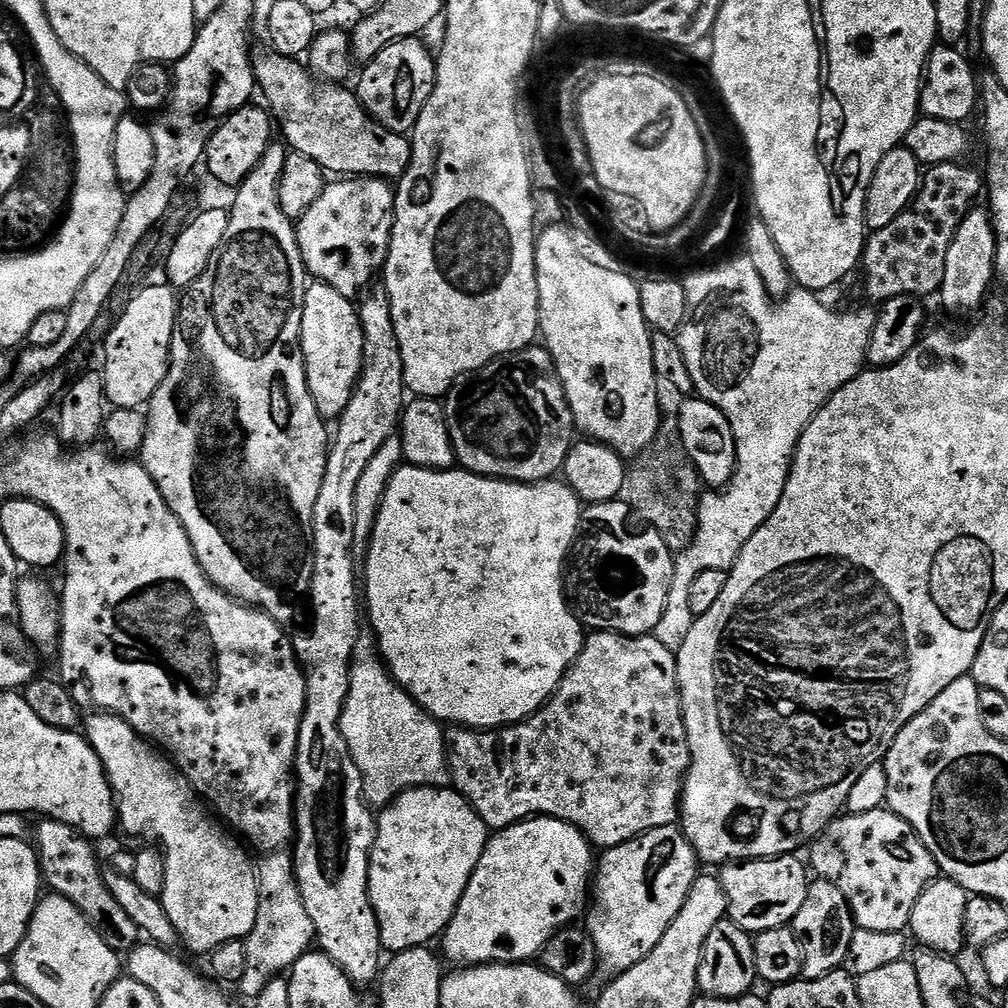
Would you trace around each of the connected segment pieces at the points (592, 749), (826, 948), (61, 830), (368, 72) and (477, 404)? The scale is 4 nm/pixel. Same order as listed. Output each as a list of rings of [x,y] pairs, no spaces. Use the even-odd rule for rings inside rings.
[[[593,631],[585,639],[578,658],[565,672],[554,695],[529,720],[523,720],[520,724],[509,724],[507,728],[496,731],[456,726],[447,733],[446,747],[451,787],[468,799],[470,807],[478,813],[482,822],[490,830],[509,828],[520,820],[530,820],[534,816],[549,816],[555,820],[564,820],[567,824],[573,824],[588,839],[589,844],[597,849],[607,850],[655,828],[673,827],[680,818],[680,798],[684,778],[688,775],[690,766],[690,746],[686,738],[684,711],[680,705],[676,653],[671,652],[666,646],[662,646],[662,642],[658,642],[655,635],[652,634],[623,636],[617,632]]]
[[[816,878],[809,883],[806,902],[802,902],[802,910],[790,925],[792,933],[798,938],[798,946],[802,950],[802,976],[805,980],[822,978],[826,974],[837,971],[846,958],[846,950],[850,948],[850,938],[856,931],[852,911],[836,884]]]
[[[44,818],[39,823],[40,825],[37,828],[35,825],[34,828],[34,847],[40,858],[43,883],[47,887],[49,884],[52,887],[49,889],[55,895],[65,896],[70,902],[74,902],[74,906],[82,910],[86,922],[90,922],[90,926],[94,926],[94,930],[102,934],[102,942],[106,942],[106,946],[110,946],[118,954],[131,952],[141,943],[142,934],[138,926],[134,926],[134,921],[128,917],[126,910],[122,910],[122,906],[114,902],[114,894],[110,894],[104,881],[102,864],[96,861],[96,856],[92,853],[93,841],[57,820]]]
[[[420,36],[395,40],[363,65],[364,73],[354,84],[354,91],[368,115],[392,132],[411,133],[436,85],[436,62],[422,41]]]
[[[543,346],[524,348],[482,366],[469,376],[458,378],[448,395],[443,397],[442,407],[459,467],[465,472],[492,476],[496,480],[537,484],[540,480],[553,479],[563,469],[578,432],[560,376],[556,373],[556,364]]]

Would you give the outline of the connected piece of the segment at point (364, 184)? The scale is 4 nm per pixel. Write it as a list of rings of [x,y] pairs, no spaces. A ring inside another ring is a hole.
[[[336,178],[333,181],[325,183],[318,200],[295,221],[298,250],[309,277],[334,286],[338,294],[356,298],[373,283],[375,276],[377,279],[388,257],[396,197],[393,185],[387,180]]]

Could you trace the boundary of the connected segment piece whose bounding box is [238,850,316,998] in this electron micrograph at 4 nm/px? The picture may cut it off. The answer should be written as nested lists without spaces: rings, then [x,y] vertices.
[[[288,850],[270,852],[259,861],[256,870],[258,882],[258,918],[254,930],[245,936],[246,970],[238,985],[238,991],[254,998],[266,990],[266,982],[276,976],[284,976],[313,947],[316,939],[314,922],[302,902],[300,887],[296,881],[296,861]]]

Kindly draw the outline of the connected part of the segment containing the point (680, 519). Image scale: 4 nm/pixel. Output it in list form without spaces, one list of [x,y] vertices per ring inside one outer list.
[[[675,418],[661,419],[654,442],[633,464],[636,465],[633,468],[631,465],[624,477],[624,503],[648,523],[645,525],[651,531],[662,534],[662,542],[666,542],[673,554],[686,551],[696,537],[702,485],[696,467],[682,446],[680,427]]]

